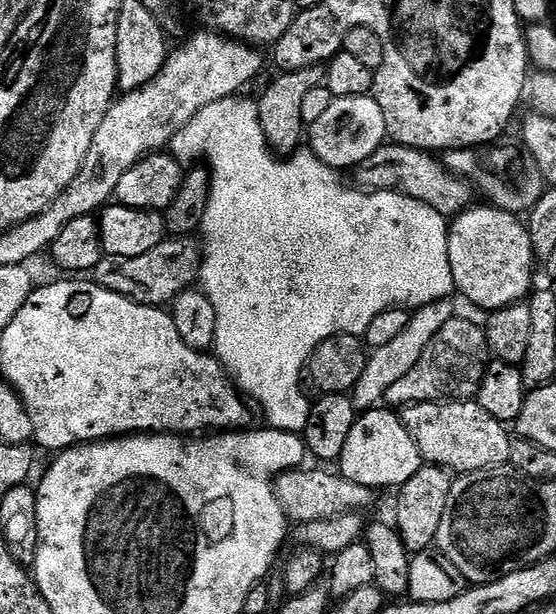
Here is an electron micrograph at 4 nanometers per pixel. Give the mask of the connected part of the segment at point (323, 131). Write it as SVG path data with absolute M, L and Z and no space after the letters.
M372 94L334 99L331 109L327 109L327 113L319 117L319 121L311 124L307 139L308 142L309 139L313 142L313 154L320 157L329 167L355 169L386 142L383 109Z

